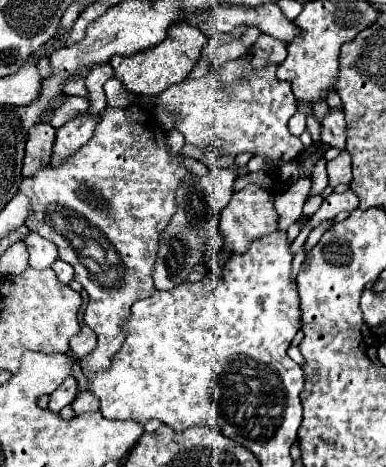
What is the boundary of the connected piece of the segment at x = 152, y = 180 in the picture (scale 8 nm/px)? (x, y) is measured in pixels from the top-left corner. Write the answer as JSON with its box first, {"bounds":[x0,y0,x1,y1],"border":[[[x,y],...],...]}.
{"bounds":[18,105,188,375],"border":[[[130,105],[126,109],[106,109],[92,139],[72,157],[68,157],[66,163],[60,163],[58,167],[48,165],[34,177],[22,179],[18,193],[24,193],[32,205],[26,227],[58,247],[58,257],[74,267],[74,279],[82,283],[90,295],[84,311],[84,323],[96,333],[98,343],[92,353],[78,359],[84,375],[108,369],[112,357],[124,343],[126,331],[122,325],[130,317],[130,307],[138,299],[146,299],[156,291],[152,269],[156,263],[160,237],[176,213],[176,191],[188,173],[178,161],[182,161],[182,157],[170,155],[166,131],[158,125],[152,111]]]}

